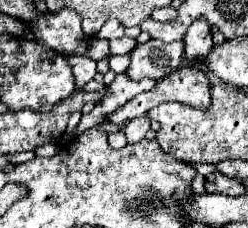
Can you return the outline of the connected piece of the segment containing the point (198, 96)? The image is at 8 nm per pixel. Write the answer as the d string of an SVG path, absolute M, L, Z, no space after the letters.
M196 66L178 68L178 70L174 70L172 74L168 74L166 78L158 80L152 90L142 92L142 94L134 96L130 102L126 102L124 106L116 108L112 114L106 116L106 120L108 120L108 122L114 122L114 124L124 124L124 122L128 122L128 120L132 120L132 118L138 118L138 116L142 116L144 112L148 112L150 108L154 108L154 106L158 106L158 104L162 104L162 102L168 102L168 100L182 102L182 104L188 104L188 106L192 106L192 108L208 108L208 106L210 106L210 82L208 82L206 74L204 74L200 68L196 68Z

